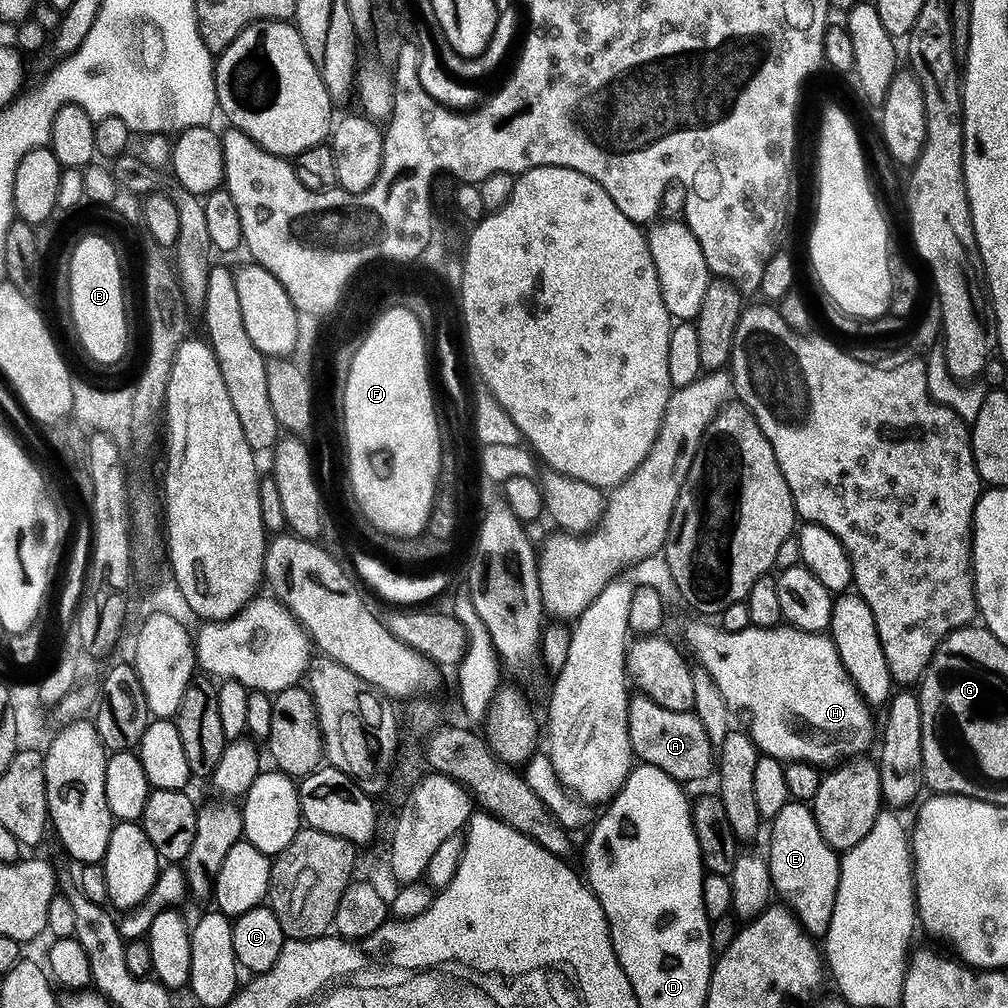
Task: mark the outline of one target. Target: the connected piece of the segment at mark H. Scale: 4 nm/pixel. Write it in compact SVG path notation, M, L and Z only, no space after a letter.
M696 618L693 624L685 626L684 640L688 643L689 649L687 648L687 651L689 653L692 651L700 659L697 660L699 667L705 668L710 674L710 678L714 678L714 683L717 684L718 690L722 690L722 698L726 698L729 709L736 710L736 708L741 708L742 711L748 712L746 731L763 755L772 756L775 760L781 762L802 760L806 764L832 766L837 762L843 761L845 758L859 757L861 754L868 752L867 748L872 744L873 709L870 707L868 701L860 695L860 692L854 686L854 682L846 674L846 670L838 658L838 650L834 646L831 635L825 634L824 632L798 630L791 626L777 626L775 628L754 628L750 626L746 630L728 632L715 623L709 622L707 619Z

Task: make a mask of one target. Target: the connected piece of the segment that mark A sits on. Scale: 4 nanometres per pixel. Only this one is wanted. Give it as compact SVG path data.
M636 694L628 702L628 729L633 757L658 766L670 778L681 782L700 780L714 768L714 745L695 712L675 712L658 706L649 696Z

